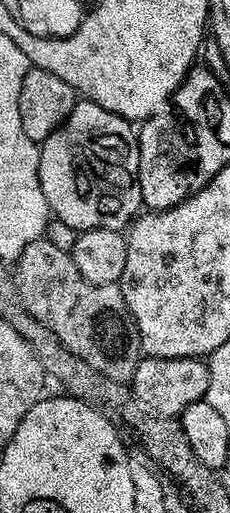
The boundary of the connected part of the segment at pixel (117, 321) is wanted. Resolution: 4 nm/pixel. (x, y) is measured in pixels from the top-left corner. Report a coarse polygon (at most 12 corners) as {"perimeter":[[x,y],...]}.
{"perimeter":[[35,241],[22,299],[78,359],[132,383],[140,328],[119,284]]}

